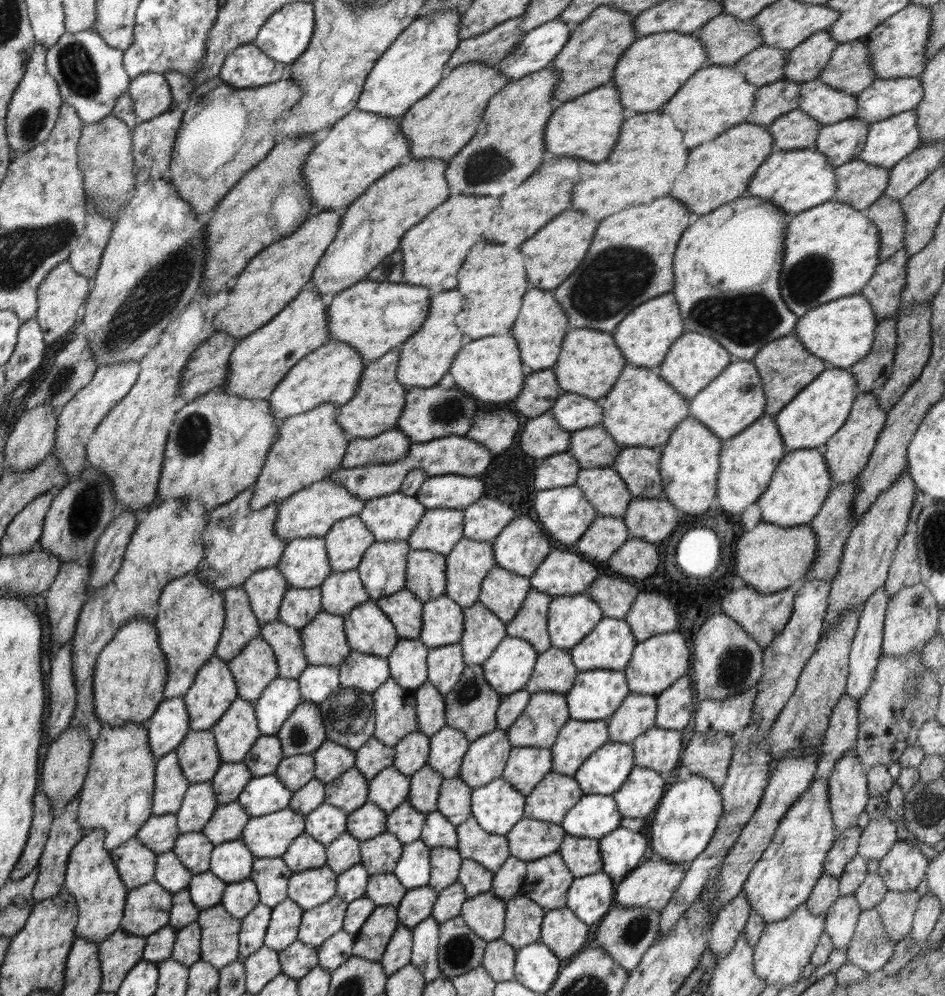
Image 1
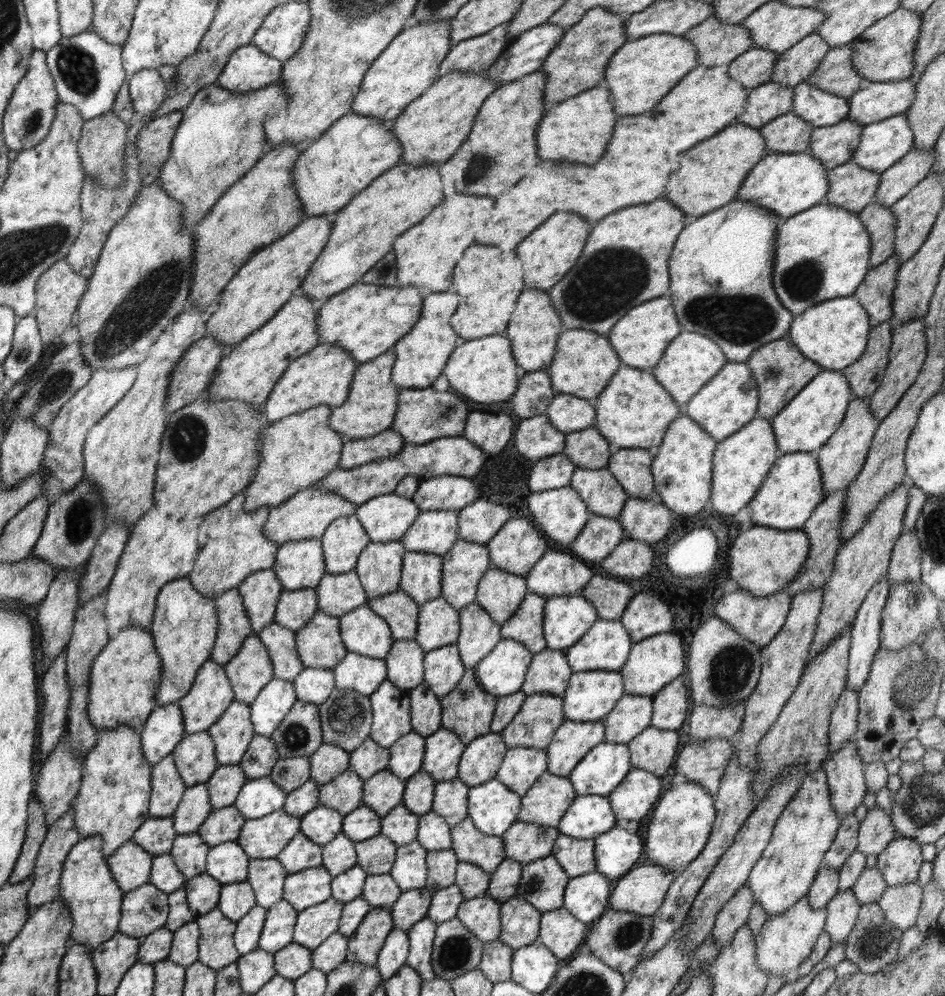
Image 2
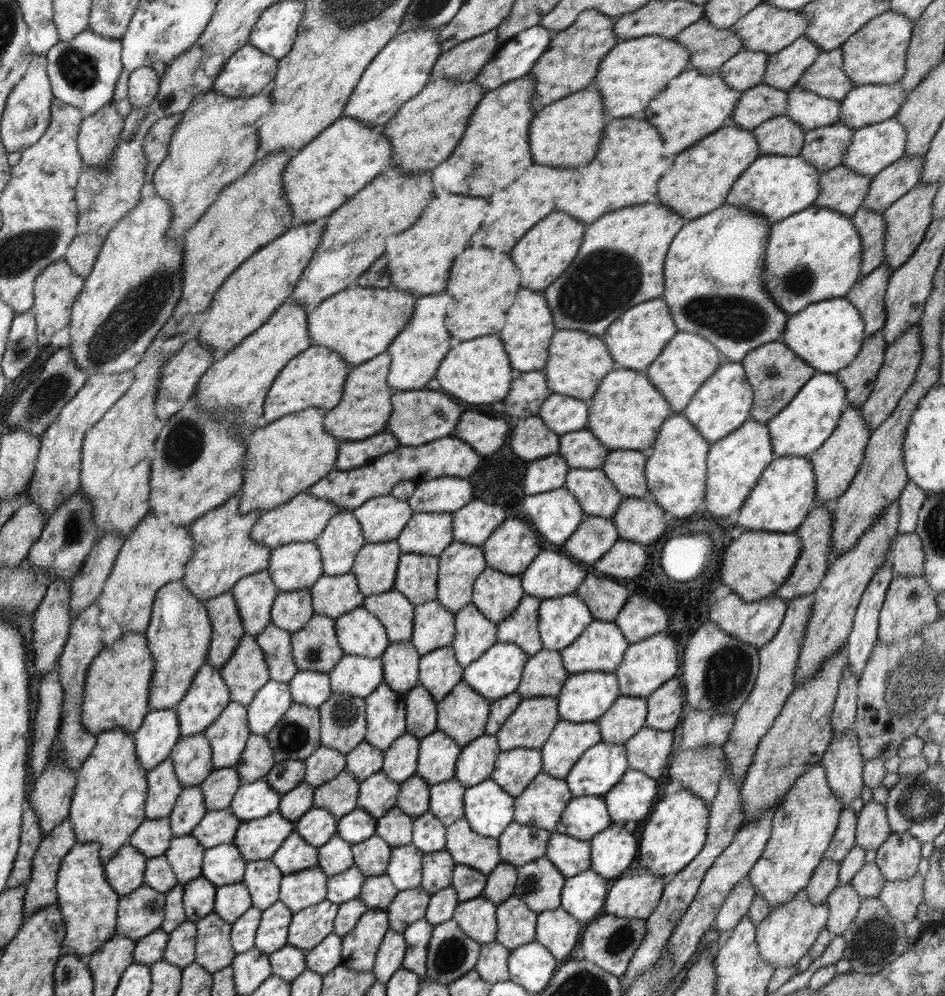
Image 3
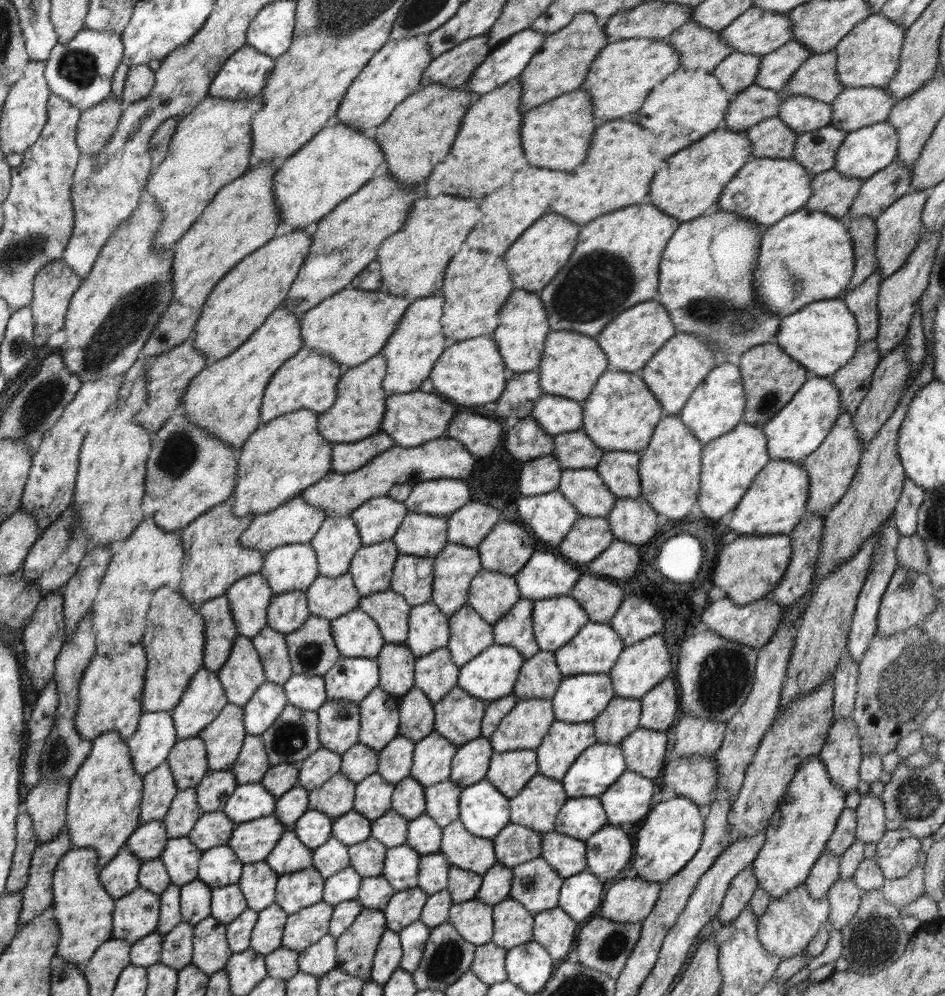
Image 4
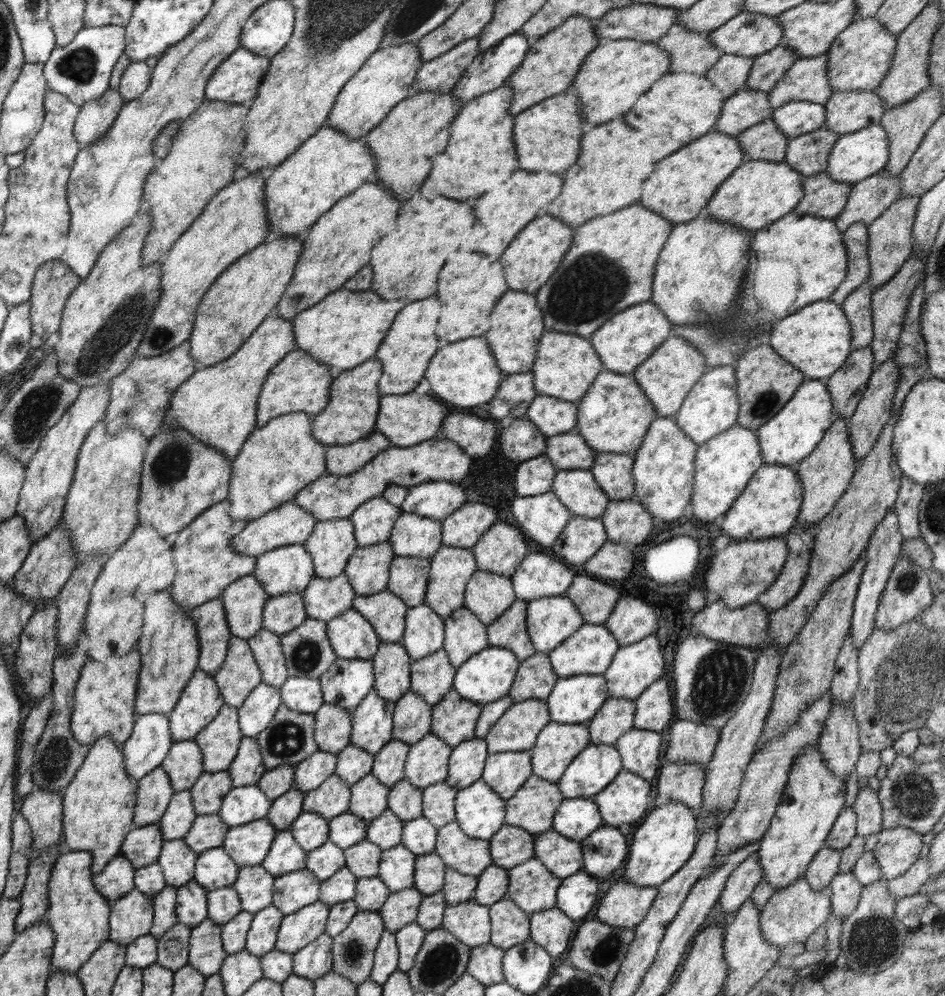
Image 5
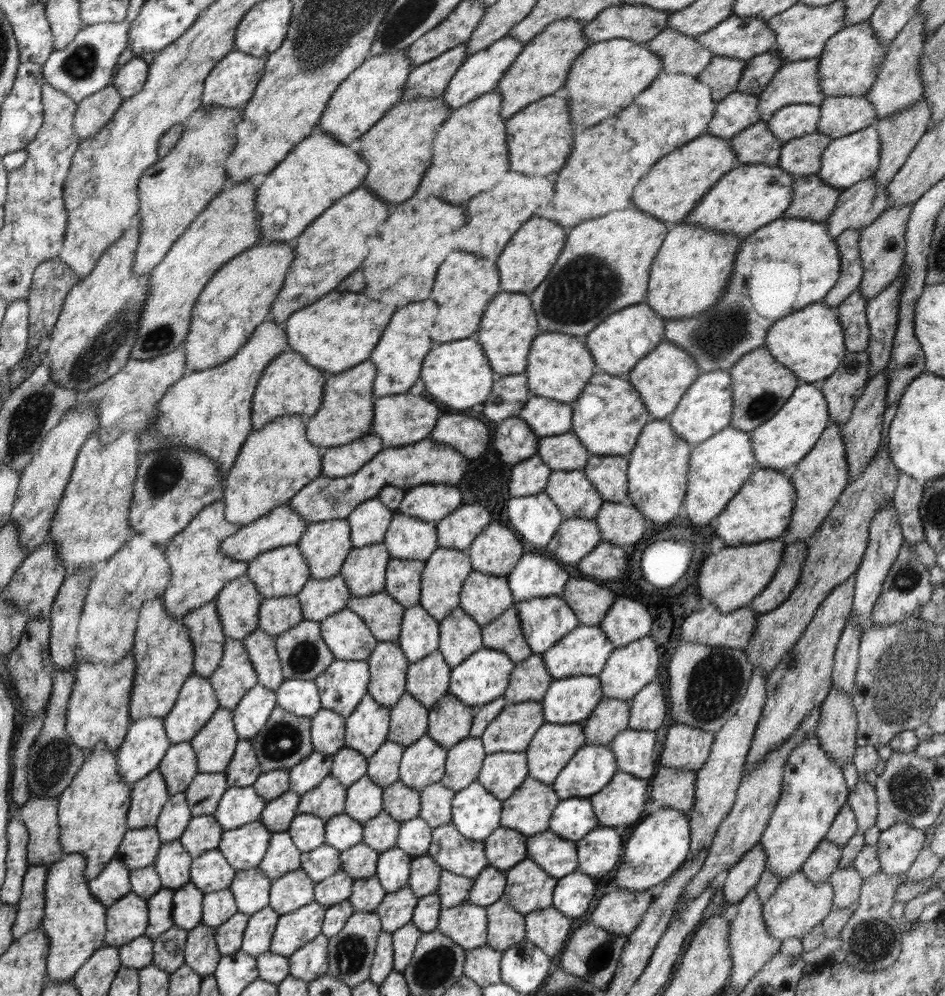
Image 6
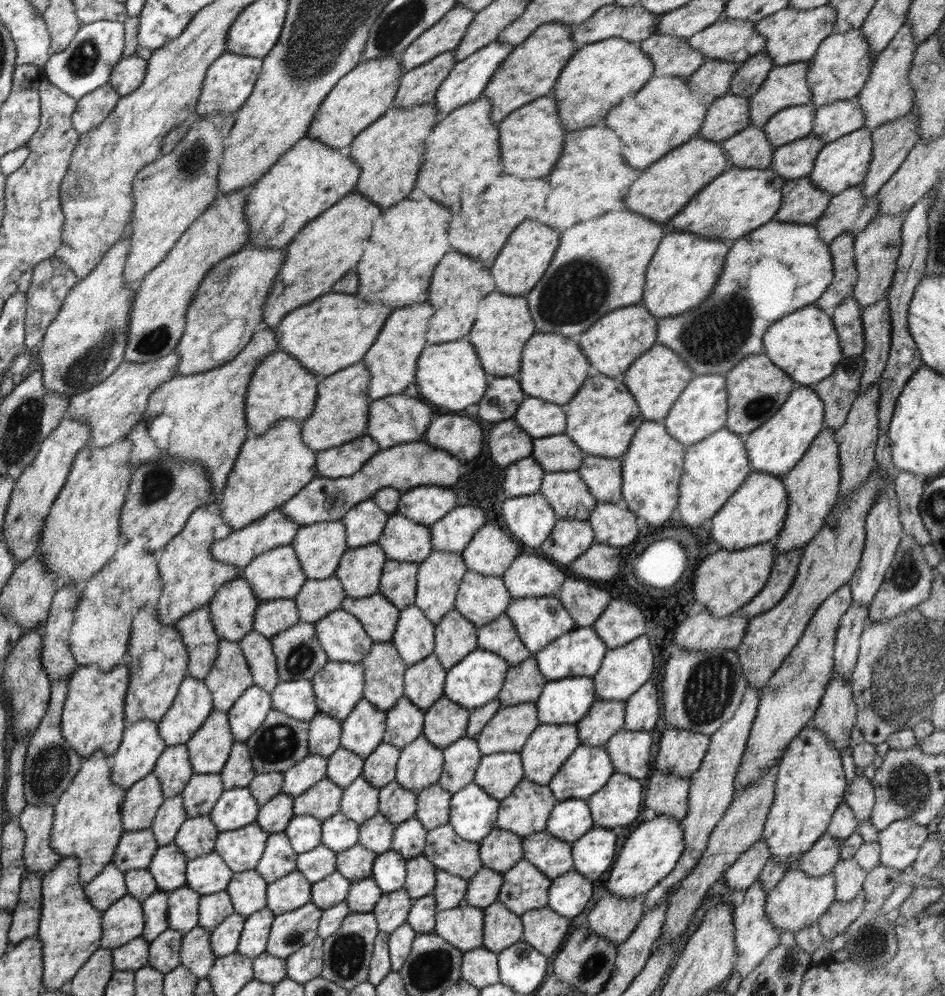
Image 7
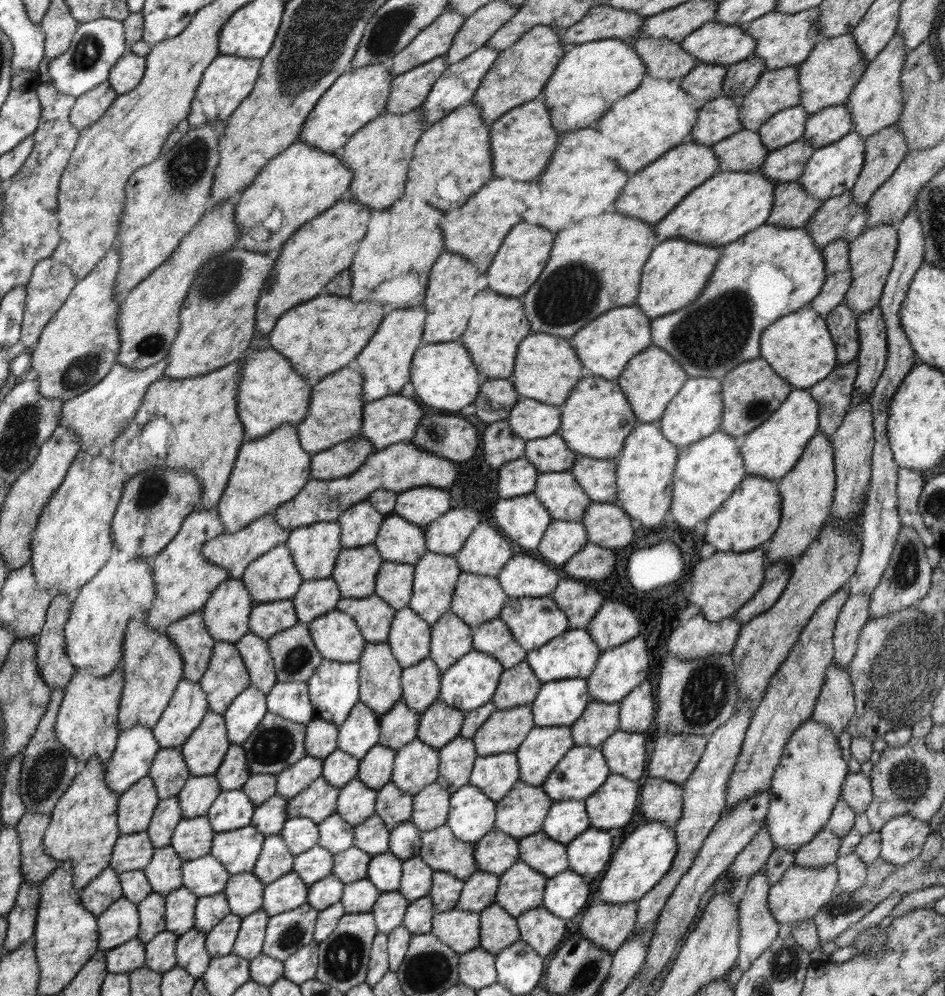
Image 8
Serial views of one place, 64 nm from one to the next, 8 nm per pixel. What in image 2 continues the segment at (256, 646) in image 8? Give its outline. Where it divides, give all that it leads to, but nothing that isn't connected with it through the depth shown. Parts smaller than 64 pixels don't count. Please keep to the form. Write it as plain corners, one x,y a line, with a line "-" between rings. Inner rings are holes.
271,623
257,635
268,649
274,677
293,682
304,670
304,663
296,647
296,633
280,624

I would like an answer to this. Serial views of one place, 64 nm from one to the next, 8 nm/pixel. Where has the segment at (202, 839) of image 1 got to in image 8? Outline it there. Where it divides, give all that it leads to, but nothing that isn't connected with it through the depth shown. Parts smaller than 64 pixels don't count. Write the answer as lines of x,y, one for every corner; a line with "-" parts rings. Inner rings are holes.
172,845
155,848
148,866
143,870
150,881
152,892
166,896
182,887
182,864
184,861

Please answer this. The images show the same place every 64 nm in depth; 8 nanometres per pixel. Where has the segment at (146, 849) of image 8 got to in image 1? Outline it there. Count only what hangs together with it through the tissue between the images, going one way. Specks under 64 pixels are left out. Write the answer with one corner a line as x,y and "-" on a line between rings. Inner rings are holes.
174,814
152,815
151,818
136,832
136,838
157,855
172,851
176,838
181,832

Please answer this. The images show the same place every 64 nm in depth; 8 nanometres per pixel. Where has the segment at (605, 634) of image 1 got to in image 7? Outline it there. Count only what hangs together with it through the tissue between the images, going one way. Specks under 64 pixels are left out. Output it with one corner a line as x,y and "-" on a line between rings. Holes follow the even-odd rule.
576,627
554,642
546,644
546,647
542,648
540,652
532,653
531,656
536,657
538,667
545,674
545,678
549,681
555,681
570,677
594,677
594,674
600,670
608,649
608,645
602,641
594,628

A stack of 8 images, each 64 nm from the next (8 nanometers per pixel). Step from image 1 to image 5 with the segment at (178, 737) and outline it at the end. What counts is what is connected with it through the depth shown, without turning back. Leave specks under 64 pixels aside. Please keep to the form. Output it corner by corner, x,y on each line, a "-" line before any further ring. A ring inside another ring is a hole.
136,715
132,734
121,746
128,775
140,780
152,772
162,764
173,743
168,715

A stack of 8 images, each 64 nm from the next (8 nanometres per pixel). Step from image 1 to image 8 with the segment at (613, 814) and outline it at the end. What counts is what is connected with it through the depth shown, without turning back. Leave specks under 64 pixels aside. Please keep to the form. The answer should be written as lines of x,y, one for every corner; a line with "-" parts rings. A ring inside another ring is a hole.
567,800
552,804
542,831
554,841
566,845
590,828
584,801

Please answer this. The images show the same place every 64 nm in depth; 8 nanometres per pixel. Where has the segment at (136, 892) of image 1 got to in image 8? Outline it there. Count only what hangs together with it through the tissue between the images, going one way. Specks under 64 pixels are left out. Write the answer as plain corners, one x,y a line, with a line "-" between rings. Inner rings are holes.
120,897
96,920
98,923
98,949
107,951
132,940
140,930
137,903

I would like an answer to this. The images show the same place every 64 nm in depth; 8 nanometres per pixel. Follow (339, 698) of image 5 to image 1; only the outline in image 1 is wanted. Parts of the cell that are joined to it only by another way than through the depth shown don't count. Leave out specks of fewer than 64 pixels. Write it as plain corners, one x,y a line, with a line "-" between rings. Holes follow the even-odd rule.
353,650
339,664
340,683
344,688
358,688
374,693
390,677
390,667
384,657

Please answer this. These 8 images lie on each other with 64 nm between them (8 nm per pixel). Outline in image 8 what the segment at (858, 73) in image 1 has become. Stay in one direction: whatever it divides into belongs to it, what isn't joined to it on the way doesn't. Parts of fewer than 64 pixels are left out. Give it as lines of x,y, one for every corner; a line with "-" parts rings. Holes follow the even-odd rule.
788,66
780,69
766,69
763,76
760,76
758,84
744,98
740,98
740,121
744,130
758,131
773,114
782,109
791,108
801,104
801,79
800,68

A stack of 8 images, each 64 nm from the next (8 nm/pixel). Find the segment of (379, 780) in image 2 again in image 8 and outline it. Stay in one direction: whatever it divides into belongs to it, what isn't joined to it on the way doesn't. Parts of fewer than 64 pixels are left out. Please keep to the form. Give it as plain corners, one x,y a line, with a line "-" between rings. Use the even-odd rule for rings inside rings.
357,776
340,788
336,812
354,826
362,824
375,814
377,790
368,788

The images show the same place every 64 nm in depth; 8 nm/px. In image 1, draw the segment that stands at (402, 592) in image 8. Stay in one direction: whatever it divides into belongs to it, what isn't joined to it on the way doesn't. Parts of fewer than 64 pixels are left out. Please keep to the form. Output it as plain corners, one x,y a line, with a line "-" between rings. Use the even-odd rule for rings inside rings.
410,549
407,557
406,590
410,590
423,603
445,595
447,586
447,558
442,554
422,549

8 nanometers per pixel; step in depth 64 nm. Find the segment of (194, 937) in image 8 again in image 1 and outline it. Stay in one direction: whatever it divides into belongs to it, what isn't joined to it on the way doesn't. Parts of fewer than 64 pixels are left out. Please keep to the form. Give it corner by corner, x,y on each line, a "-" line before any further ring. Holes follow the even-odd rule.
222,903
200,911
197,918
201,930
200,958
218,970
237,960
242,919
232,917

